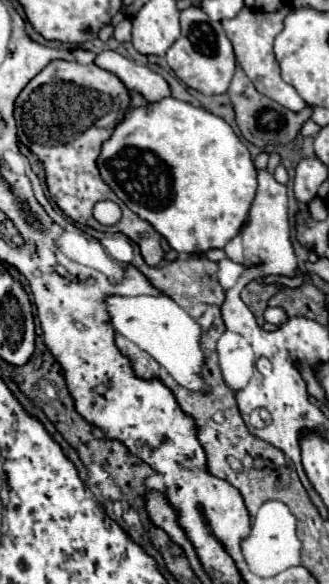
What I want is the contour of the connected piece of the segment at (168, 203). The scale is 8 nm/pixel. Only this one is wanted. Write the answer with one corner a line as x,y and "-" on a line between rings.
174,97
130,109
116,125
110,139
102,143
96,163
100,177
116,197
140,219
148,221
178,253
224,249
246,223
248,207
252,205
258,187
250,151
236,137
232,127
218,115

